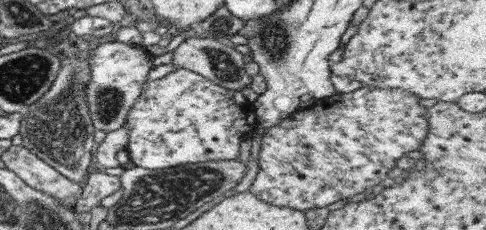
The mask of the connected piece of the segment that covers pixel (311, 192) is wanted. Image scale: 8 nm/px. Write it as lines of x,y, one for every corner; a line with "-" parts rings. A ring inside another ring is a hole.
364,84
359,89
352,92
336,93
332,97
316,100
313,105
306,109
295,111
286,119
280,120
277,125
271,126
269,129
265,130
265,133
261,137
259,155
257,158
258,171
247,190
256,196
256,198
263,200
268,204
303,211
316,207
334,206
334,204
338,203
341,199
348,199
351,196
354,196
354,194
363,192
366,188
371,188
372,186
381,183
382,180
387,177
386,172
396,166
397,158
404,158
404,155
407,152
417,150
426,136
428,125
426,112
428,112
428,109
420,106
418,102
420,99
421,98
404,90
368,86

